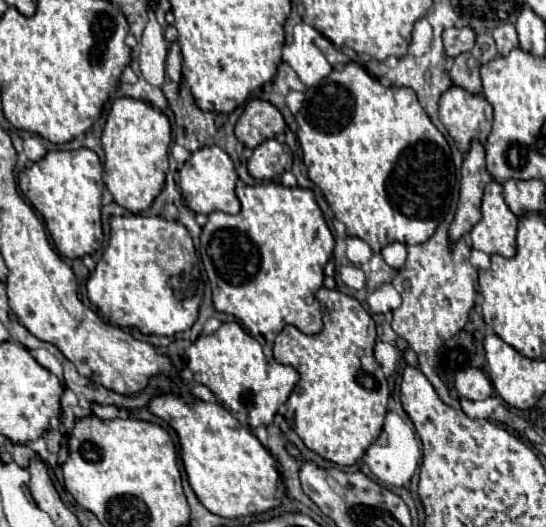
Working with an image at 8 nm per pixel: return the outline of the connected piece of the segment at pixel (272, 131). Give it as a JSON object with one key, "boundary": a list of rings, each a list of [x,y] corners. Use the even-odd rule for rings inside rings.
{"boundary":[[[252,99],[236,123],[236,137],[250,149],[256,149],[264,139],[284,133],[286,123],[276,107],[268,101]]]}

